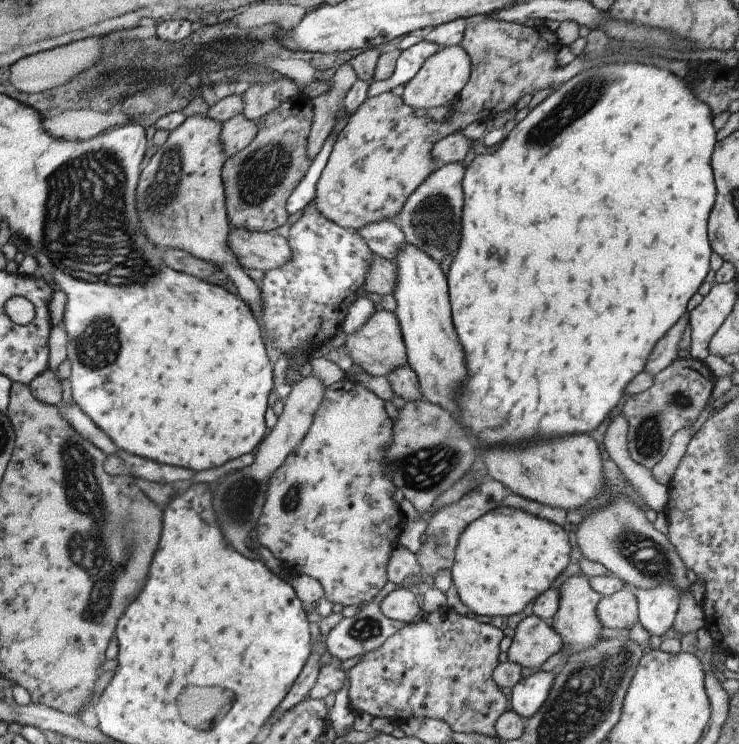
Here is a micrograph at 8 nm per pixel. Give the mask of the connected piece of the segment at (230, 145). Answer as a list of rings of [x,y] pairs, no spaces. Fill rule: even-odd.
[[[244,113],[229,118],[223,122],[221,141],[228,157],[246,148],[258,134],[257,121],[250,120]]]

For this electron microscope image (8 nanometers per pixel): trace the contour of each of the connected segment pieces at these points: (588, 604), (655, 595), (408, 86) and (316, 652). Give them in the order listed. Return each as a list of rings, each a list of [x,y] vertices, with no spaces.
[[[573,575],[567,578],[565,582],[559,586],[559,605],[558,610],[550,619],[551,627],[558,632],[563,638],[563,646],[571,650],[568,659],[582,649],[595,645],[600,640],[600,628],[604,627],[600,624],[597,617],[596,605],[602,598],[599,592],[596,592],[591,586],[589,577],[586,575]]]
[[[668,583],[649,589],[637,588],[639,622],[650,634],[660,636],[674,624],[680,592],[676,585]]]
[[[461,45],[440,47],[434,55],[429,56],[420,70],[404,85],[402,100],[413,110],[422,113],[428,108],[452,103],[466,86],[471,75],[471,57]]]
[[[322,636],[313,647],[313,650],[308,658],[308,662],[304,665],[304,670],[300,672],[293,687],[290,688],[288,694],[282,699],[282,702],[275,708],[270,718],[265,722],[266,728],[271,728],[273,724],[282,716],[286,711],[294,708],[299,702],[302,702],[308,697],[309,692],[312,690],[316,679],[318,678],[318,658],[324,652],[325,645],[322,643]]]

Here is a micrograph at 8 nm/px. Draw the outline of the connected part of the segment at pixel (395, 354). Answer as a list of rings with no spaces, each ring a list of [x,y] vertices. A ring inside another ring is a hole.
[[[376,311],[368,323],[354,335],[347,335],[344,344],[354,363],[372,377],[388,376],[407,366],[407,354],[398,317],[388,311]]]

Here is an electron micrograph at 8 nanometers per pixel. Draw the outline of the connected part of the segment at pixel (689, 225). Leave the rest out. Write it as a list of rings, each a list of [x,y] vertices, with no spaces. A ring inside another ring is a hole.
[[[615,60],[605,64],[594,65],[591,68],[579,72],[564,84],[561,84],[548,98],[540,102],[536,107],[530,109],[529,114],[505,135],[505,139],[500,141],[498,150],[490,154],[476,155],[474,160],[465,169],[462,188],[464,197],[464,218],[462,218],[462,242],[460,248],[454,256],[452,268],[448,270],[448,282],[450,282],[450,304],[452,304],[452,318],[454,318],[454,328],[458,332],[458,338],[464,346],[466,352],[466,366],[468,366],[468,378],[466,378],[466,388],[462,390],[460,396],[460,408],[462,408],[462,422],[466,428],[472,430],[476,438],[480,438],[484,444],[520,444],[532,438],[552,438],[552,436],[564,436],[564,434],[588,433],[594,430],[608,416],[610,410],[616,406],[617,402],[625,394],[625,386],[638,374],[645,370],[648,354],[656,346],[660,338],[664,338],[666,333],[682,318],[686,312],[688,300],[698,292],[702,286],[704,278],[710,270],[710,256],[712,247],[708,240],[708,214],[714,204],[716,186],[712,178],[711,156],[717,143],[716,128],[712,125],[714,119],[713,110],[704,101],[700,100],[695,92],[688,86],[690,82],[688,76],[680,78],[672,74],[668,68],[656,68],[652,64],[644,64],[636,60]]]

